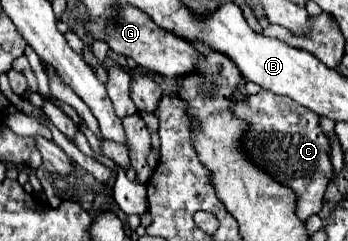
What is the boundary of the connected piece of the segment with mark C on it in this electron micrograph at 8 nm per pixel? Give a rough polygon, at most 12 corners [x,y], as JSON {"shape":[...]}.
{"shape":[[268,90],[232,102],[244,156],[318,214],[332,178],[318,114]]}

